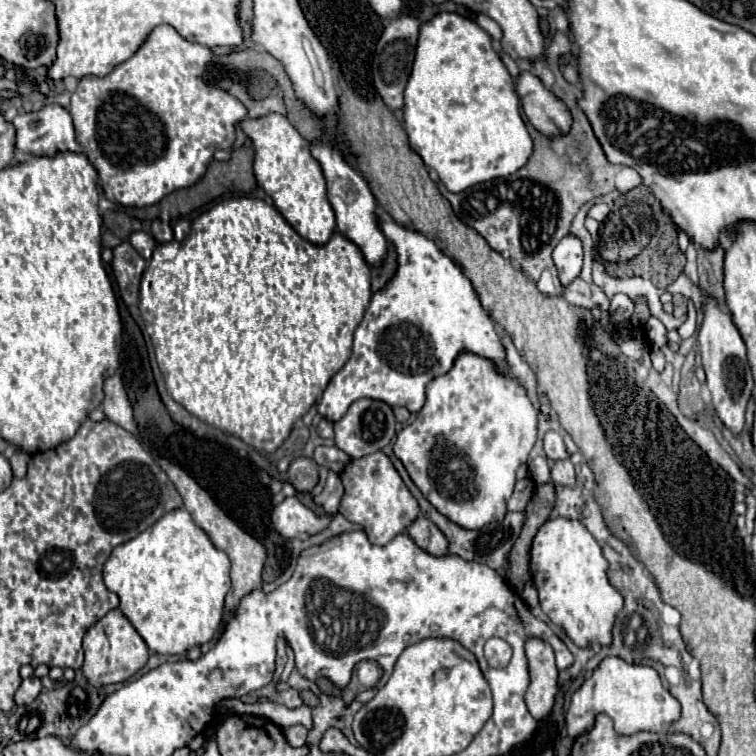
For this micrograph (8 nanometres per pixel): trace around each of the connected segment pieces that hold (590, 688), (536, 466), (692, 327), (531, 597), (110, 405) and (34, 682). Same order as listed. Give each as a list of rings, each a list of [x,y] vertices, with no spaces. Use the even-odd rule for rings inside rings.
[[[608,655],[594,669],[594,673],[574,691],[570,707],[566,711],[566,727],[570,737],[578,737],[592,727],[594,715],[606,713],[614,721],[614,729],[620,735],[638,731],[662,731],[680,717],[678,701],[662,687],[662,681],[654,667],[632,665],[620,657]]]
[[[546,457],[534,459],[534,461],[530,463],[530,467],[528,467],[528,473],[530,473],[530,477],[532,477],[532,481],[534,481],[536,485],[546,485],[546,483],[550,483],[550,467],[548,467]]]
[[[688,300],[687,315],[687,320],[677,330],[683,340],[694,335],[696,331],[696,308],[690,300]]]
[[[528,581],[528,583],[524,585],[524,593],[522,593],[522,599],[524,599],[524,603],[526,603],[530,609],[538,605],[538,589],[536,589],[536,585],[534,585],[532,581]]]
[[[120,373],[106,379],[104,395],[106,397],[102,401],[102,411],[106,413],[106,419],[114,421],[122,429],[126,429],[138,437],[138,425],[134,421],[134,409],[132,409],[132,403],[128,399],[128,393],[126,393],[126,387],[124,387]]]
[[[28,677],[22,681],[22,685],[18,687],[16,695],[14,695],[14,701],[16,705],[30,705],[42,691],[42,683],[38,677]]]

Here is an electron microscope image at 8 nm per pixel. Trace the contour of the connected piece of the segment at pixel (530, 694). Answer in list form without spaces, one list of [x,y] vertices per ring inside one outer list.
[[[538,637],[526,639],[524,651],[530,669],[530,685],[524,701],[534,719],[544,719],[546,715],[550,715],[558,691],[558,669],[554,663],[554,651],[546,641]]]

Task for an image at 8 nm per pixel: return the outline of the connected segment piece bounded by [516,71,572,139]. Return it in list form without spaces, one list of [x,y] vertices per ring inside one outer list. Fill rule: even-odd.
[[[522,71],[518,77],[516,91],[520,95],[522,109],[528,121],[544,137],[554,139],[570,131],[570,125],[572,125],[570,109],[562,99],[558,99],[550,89],[546,89],[536,75]]]

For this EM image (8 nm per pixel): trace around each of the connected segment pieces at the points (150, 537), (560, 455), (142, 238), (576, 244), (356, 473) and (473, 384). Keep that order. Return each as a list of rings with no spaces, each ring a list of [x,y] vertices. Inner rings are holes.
[[[180,507],[160,517],[138,537],[118,545],[104,565],[104,583],[120,597],[120,611],[142,635],[148,649],[176,655],[208,643],[220,627],[224,597],[230,589],[230,559]]]
[[[548,431],[546,433],[546,437],[544,437],[544,451],[546,451],[546,457],[552,459],[552,461],[570,459],[570,453],[566,451],[566,445],[562,441],[562,435],[560,433],[554,433],[554,431]]]
[[[134,231],[134,233],[130,233],[130,243],[134,245],[134,249],[138,249],[138,253],[142,253],[142,257],[146,257],[146,259],[152,257],[152,251],[156,245],[152,235],[148,235],[144,231]]]
[[[568,233],[554,247],[554,263],[558,267],[558,277],[562,285],[568,285],[572,279],[576,279],[582,269],[582,241],[576,235]]]
[[[382,451],[370,453],[360,459],[350,459],[340,473],[340,479],[344,485],[344,497],[338,511],[348,521],[362,525],[370,543],[374,545],[386,545],[390,539],[404,533],[420,515],[418,501],[412,497],[392,461]]]
[[[462,351],[452,369],[426,387],[426,403],[416,419],[404,427],[394,441],[394,455],[406,467],[414,485],[440,511],[464,529],[480,529],[490,521],[500,521],[506,515],[506,503],[514,491],[516,469],[526,463],[538,439],[538,411],[532,405],[524,383],[500,373],[496,363],[470,351]]]

